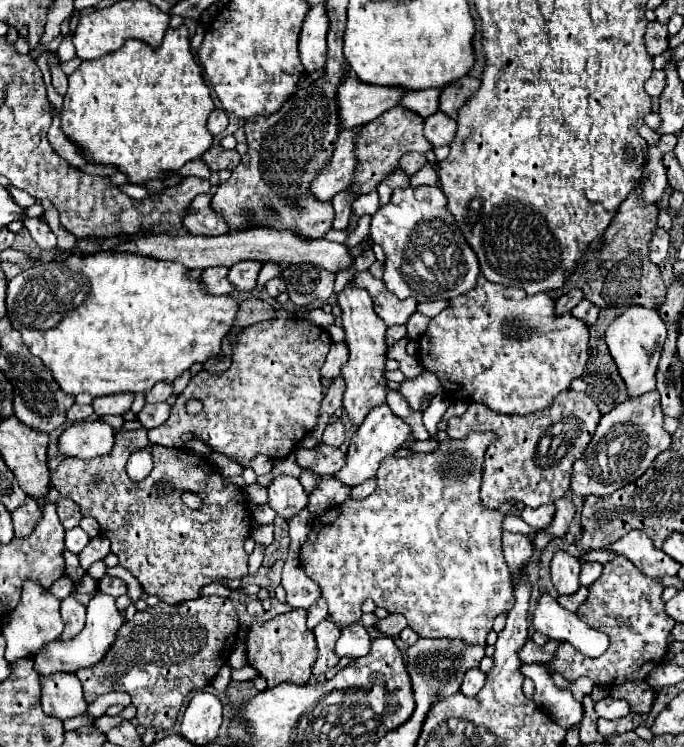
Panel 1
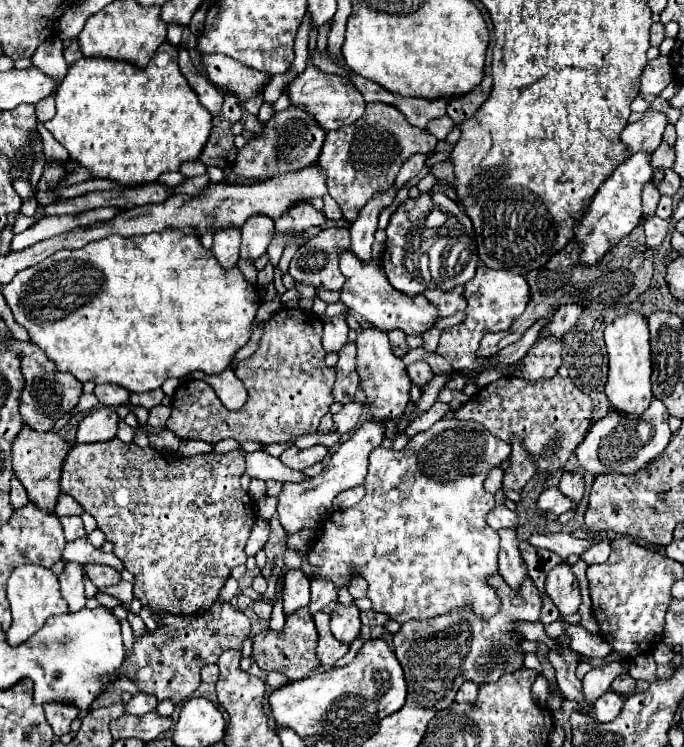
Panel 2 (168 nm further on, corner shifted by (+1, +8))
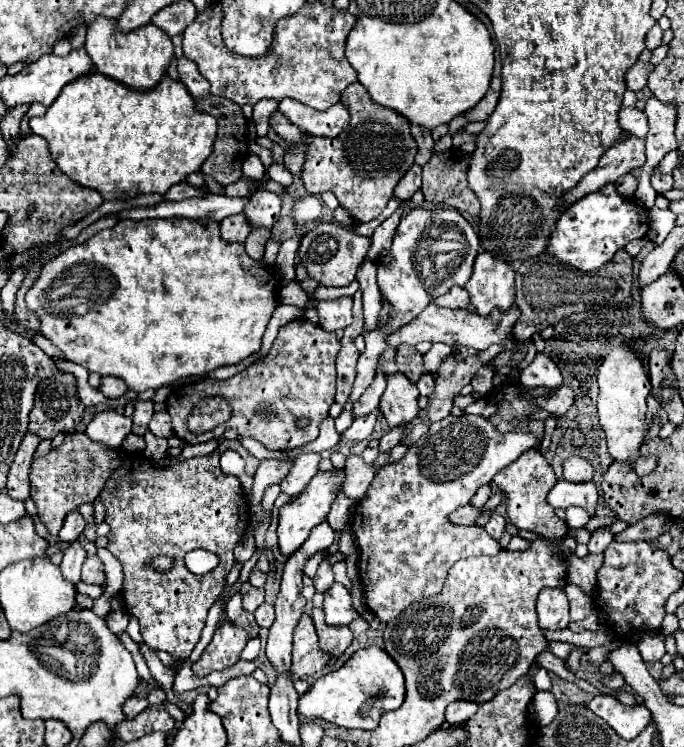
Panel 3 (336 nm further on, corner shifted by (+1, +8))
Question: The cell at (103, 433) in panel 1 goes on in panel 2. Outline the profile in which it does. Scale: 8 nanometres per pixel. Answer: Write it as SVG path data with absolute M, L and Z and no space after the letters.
M96 408L88 412L76 430L76 442L106 442L116 436L118 414L114 408Z

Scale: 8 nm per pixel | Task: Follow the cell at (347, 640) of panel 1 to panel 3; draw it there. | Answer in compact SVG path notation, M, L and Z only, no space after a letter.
M334 582L332 588L328 588L328 592L324 594L322 608L326 612L326 622L334 626L350 624L354 618L358 618L358 612L352 608L350 592L338 582Z

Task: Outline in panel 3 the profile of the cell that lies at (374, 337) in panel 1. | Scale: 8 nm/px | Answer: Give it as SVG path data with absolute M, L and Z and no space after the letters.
M404 374L388 376L388 386L386 386L386 392L382 394L380 410L388 420L390 428L410 424L420 412L418 388L410 384Z

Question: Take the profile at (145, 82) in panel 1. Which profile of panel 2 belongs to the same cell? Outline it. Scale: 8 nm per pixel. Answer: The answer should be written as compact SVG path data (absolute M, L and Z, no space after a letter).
M164 42L144 68L136 68L126 60L76 60L56 90L56 116L44 126L70 152L72 160L92 170L94 178L110 178L126 186L154 182L164 172L176 172L182 162L198 160L212 130L212 114L202 108L196 92L180 72L178 50L180 46Z

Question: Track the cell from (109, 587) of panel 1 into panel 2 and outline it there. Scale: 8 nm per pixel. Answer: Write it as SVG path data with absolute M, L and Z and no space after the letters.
M86 564L86 574L94 582L94 586L98 586L98 588L114 586L122 580L120 572L116 572L110 566L100 566L100 564Z

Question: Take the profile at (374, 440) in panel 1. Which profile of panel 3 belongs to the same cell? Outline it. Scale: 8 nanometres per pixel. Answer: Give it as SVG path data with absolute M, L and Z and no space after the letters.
M334 470L334 472L318 472L310 484L304 488L302 494L298 494L296 498L292 498L288 504L284 504L280 508L280 524L278 524L278 546L282 556L290 556L294 554L304 540L310 536L310 530L314 526L318 526L320 522L324 522L326 514L330 512L330 504L336 498L338 490L342 488L342 480L344 480L344 470Z

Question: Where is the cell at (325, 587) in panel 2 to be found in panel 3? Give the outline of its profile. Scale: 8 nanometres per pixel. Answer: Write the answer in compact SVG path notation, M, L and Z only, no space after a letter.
M324 554L324 560L318 566L316 578L314 578L314 586L318 592L326 592L330 586L334 584L334 574L332 574L332 564L328 562L328 554Z

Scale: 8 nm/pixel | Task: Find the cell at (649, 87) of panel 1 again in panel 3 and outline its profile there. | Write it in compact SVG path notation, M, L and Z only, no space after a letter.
M638 62L634 64L632 68L628 68L626 72L626 86L632 90L632 92L640 92L644 86L646 86L646 80L648 80L648 74L654 70L654 66L650 62Z

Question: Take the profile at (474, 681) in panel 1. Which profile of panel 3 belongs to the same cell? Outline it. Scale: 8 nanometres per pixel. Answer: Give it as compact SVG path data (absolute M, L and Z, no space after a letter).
M452 702L446 708L446 722L456 722L462 724L466 720L470 720L478 710L476 702Z

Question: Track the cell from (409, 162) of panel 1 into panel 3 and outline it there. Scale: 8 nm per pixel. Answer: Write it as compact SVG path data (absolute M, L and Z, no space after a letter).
M414 164L414 166L404 174L404 178L398 182L398 186L396 186L396 190L394 190L394 196L400 198L400 200L410 200L412 194L414 194L416 190L420 190L420 186L422 186L420 172L422 172L422 168L420 168L418 164Z

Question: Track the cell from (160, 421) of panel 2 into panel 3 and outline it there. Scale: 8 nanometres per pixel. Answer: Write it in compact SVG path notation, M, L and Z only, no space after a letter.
M158 412L158 414L152 416L152 420L150 420L150 432L154 436L158 436L158 438L170 438L170 436L174 436L168 412Z

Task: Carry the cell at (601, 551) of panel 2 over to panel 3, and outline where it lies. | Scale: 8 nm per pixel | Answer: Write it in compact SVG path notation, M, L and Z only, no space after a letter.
M598 528L592 532L592 538L590 538L590 544L588 544L588 550L590 554L600 554L604 552L604 548L614 540L614 534L610 532L610 528Z

